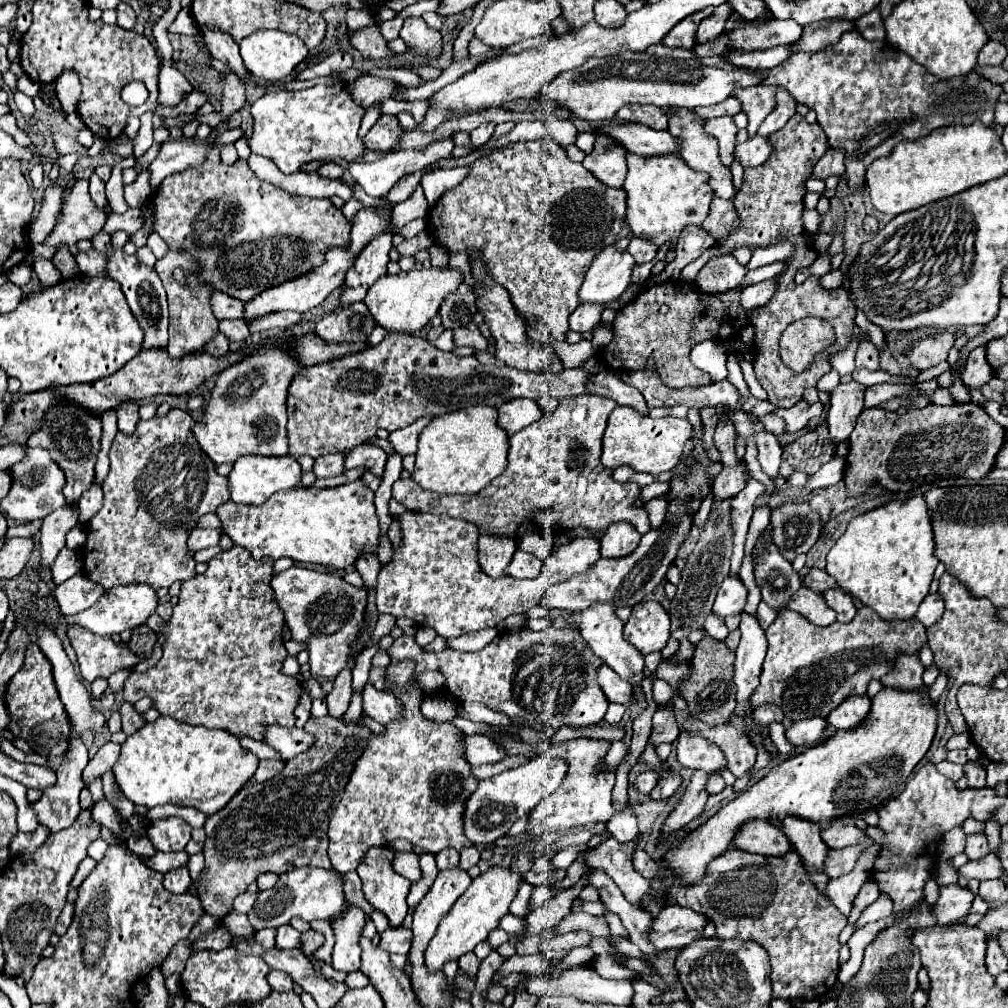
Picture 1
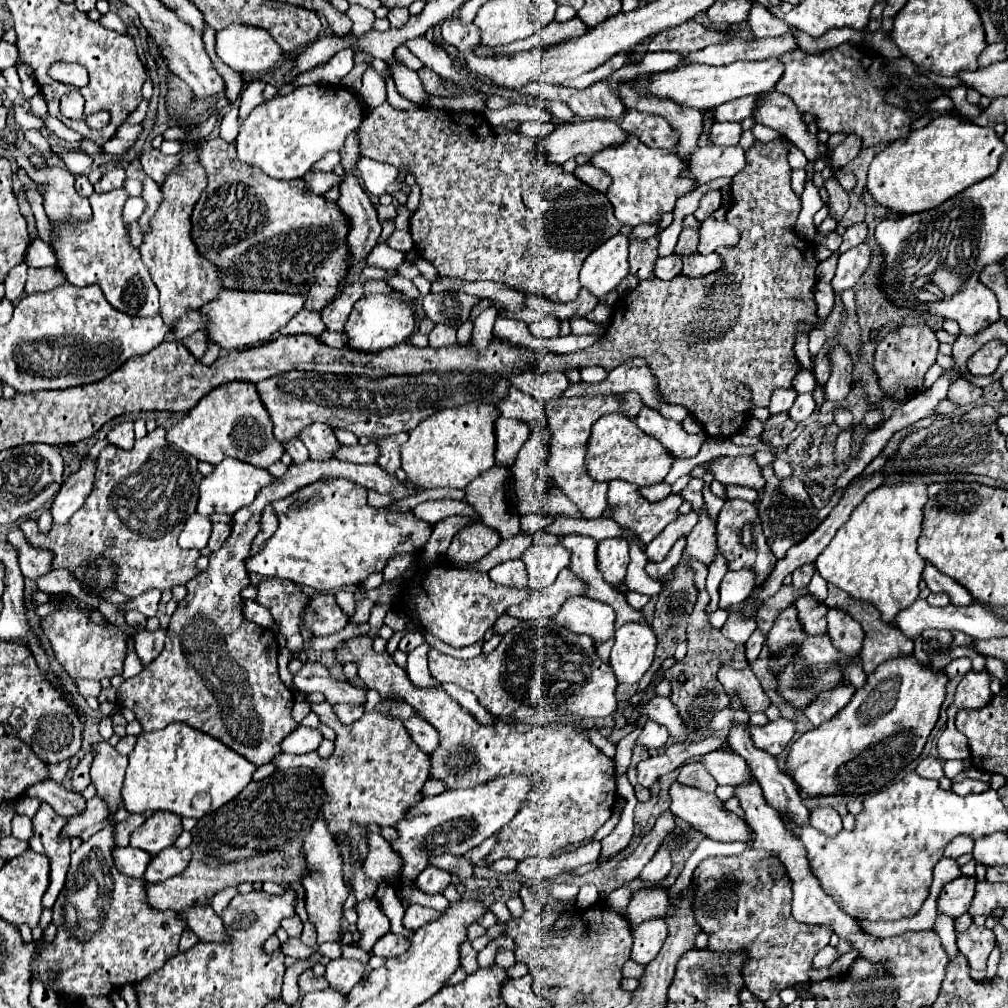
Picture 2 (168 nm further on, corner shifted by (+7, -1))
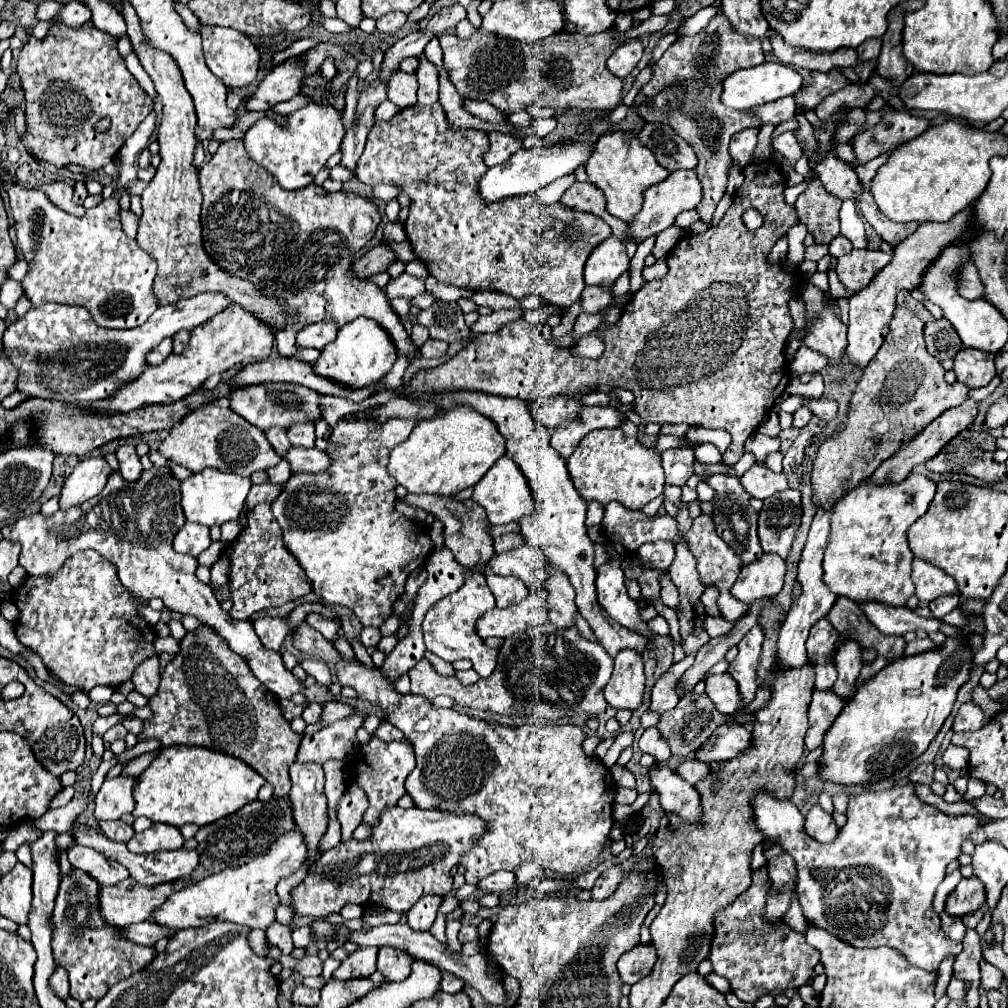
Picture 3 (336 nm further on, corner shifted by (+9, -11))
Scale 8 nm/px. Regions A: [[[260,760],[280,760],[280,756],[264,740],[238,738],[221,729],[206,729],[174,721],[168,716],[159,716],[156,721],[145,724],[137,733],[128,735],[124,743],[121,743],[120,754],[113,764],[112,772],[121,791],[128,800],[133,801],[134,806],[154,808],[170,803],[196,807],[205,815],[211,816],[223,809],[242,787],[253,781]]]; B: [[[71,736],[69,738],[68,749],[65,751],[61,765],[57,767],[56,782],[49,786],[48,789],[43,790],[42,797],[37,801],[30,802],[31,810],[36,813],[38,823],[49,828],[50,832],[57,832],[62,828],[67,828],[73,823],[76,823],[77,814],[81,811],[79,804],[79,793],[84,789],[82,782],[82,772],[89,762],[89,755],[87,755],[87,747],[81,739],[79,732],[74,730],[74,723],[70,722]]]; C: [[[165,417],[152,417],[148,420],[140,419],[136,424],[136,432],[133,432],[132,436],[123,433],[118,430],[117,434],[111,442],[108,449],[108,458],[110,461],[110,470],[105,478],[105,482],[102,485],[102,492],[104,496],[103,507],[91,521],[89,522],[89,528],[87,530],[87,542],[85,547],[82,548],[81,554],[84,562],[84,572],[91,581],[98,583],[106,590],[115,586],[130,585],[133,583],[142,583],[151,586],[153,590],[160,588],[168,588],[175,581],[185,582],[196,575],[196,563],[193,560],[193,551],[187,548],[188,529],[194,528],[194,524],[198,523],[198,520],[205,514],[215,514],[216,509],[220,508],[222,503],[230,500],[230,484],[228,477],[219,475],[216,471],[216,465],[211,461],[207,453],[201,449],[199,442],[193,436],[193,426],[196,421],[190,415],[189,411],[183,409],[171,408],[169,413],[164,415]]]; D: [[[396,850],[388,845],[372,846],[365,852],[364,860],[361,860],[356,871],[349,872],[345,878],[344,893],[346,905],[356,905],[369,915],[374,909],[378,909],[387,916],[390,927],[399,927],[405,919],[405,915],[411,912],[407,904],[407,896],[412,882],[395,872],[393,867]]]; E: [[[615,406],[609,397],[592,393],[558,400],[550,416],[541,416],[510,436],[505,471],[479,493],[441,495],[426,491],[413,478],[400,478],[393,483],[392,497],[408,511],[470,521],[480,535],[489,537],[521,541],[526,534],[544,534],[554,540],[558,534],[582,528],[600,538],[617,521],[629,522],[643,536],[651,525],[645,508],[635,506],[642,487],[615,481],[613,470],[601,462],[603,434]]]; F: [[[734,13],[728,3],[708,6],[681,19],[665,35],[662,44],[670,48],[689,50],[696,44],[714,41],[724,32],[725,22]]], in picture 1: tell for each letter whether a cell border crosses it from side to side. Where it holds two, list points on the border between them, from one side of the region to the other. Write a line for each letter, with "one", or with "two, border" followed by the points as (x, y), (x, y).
A: two, border (240, 738), (239, 741), (242, 746), (260, 759)
B: one
C: one
D: two, border (356, 871), (361, 881), (361, 890), (364, 897), (375, 908)
E: one
F: two, border (714, 6), (712, 11), (697, 24), (694, 32), (696, 43)

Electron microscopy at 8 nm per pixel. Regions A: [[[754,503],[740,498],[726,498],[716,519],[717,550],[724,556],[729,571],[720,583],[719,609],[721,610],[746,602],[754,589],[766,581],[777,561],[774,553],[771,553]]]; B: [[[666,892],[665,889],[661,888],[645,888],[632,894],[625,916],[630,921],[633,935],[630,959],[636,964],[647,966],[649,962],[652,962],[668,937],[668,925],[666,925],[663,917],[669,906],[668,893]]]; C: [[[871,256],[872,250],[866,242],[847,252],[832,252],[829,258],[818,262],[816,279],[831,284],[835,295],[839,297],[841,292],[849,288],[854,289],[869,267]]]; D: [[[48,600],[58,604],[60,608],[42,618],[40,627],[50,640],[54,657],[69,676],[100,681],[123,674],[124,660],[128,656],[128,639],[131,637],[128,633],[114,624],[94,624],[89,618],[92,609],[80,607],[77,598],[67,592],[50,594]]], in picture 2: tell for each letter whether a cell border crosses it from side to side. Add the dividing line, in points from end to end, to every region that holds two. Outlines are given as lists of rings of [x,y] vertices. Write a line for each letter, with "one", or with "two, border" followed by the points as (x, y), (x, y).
A: two, border (729, 571), (742, 568), (751, 569), (756, 576), (756, 586)
B: two, border (662, 917), (650, 918), (631, 925)
C: two, border (839, 253), (836, 263), (837, 267), (831, 283)
D: one

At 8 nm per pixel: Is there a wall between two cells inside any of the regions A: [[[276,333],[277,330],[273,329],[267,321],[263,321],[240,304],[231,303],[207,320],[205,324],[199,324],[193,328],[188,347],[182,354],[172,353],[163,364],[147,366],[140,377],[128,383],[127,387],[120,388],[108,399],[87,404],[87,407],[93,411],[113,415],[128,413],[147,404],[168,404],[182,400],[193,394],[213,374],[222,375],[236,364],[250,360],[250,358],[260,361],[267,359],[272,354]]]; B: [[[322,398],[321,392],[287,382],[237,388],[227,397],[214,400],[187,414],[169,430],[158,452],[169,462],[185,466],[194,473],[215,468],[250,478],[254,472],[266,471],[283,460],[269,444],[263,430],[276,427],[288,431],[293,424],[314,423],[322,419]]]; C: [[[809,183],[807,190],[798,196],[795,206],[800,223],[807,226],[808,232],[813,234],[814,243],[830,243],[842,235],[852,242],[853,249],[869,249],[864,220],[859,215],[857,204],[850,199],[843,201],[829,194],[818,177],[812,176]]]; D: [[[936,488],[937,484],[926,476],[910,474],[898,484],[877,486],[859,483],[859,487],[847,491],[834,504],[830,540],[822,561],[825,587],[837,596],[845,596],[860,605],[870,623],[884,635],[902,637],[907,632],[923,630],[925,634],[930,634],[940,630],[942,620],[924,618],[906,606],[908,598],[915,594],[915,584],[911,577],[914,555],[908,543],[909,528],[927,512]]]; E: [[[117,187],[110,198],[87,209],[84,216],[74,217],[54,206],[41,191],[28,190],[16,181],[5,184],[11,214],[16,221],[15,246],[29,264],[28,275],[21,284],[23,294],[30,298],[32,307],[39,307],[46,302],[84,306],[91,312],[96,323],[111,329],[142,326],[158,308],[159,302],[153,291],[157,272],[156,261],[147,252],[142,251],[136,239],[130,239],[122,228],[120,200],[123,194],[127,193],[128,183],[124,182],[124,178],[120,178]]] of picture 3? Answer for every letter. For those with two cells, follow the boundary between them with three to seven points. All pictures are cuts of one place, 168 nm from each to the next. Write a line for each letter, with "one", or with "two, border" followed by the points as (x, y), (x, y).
A: one
B: two, border (227, 396), (233, 411), (236, 411), (262, 430)
C: two, border (843, 201), (838, 212), (840, 234)
D: two, border (860, 605), (869, 601), (876, 601), (888, 605), (905, 606)
E: one

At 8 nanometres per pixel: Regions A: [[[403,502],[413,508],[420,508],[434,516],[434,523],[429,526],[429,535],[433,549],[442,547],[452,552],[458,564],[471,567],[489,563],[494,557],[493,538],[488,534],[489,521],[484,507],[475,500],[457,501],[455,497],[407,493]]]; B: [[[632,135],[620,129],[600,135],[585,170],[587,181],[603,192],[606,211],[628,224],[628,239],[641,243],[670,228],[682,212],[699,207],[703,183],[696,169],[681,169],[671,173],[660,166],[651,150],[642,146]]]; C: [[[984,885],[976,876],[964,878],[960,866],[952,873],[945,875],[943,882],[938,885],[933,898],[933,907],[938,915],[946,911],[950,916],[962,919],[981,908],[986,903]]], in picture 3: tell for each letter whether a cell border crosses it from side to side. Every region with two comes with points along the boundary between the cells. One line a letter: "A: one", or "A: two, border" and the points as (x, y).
A: two, border (435, 519), (442, 524), (442, 543), (444, 546)
B: two, border (671, 173), (662, 181), (650, 186), (643, 193), (641, 208), (629, 225)
C: two, border (962, 877), (944, 901), (945, 910)

